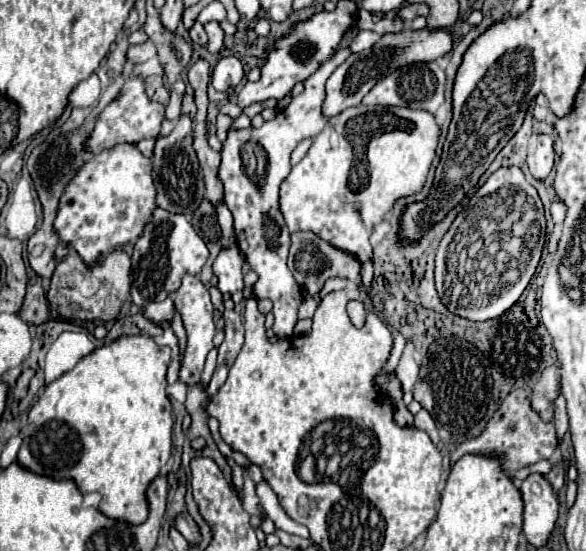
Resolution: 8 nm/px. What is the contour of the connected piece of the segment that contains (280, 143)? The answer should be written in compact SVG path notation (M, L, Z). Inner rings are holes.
M341 49L329 63L321 65L317 73L313 73L305 81L305 91L277 113L275 119L265 121L259 129L229 129L227 139L221 149L221 165L219 179L225 189L225 203L235 219L235 237L245 261L259 275L259 281L253 285L253 295L257 299L273 301L273 331L279 337L293 335L293 327L297 323L297 309L303 301L301 287L293 279L293 273L287 267L289 253L289 229L283 223L279 213L279 185L291 173L289 155L295 145L305 139L317 135L327 119L321 113L321 103L325 99L325 81L333 73L333 69L343 63L351 55L349 49Z

